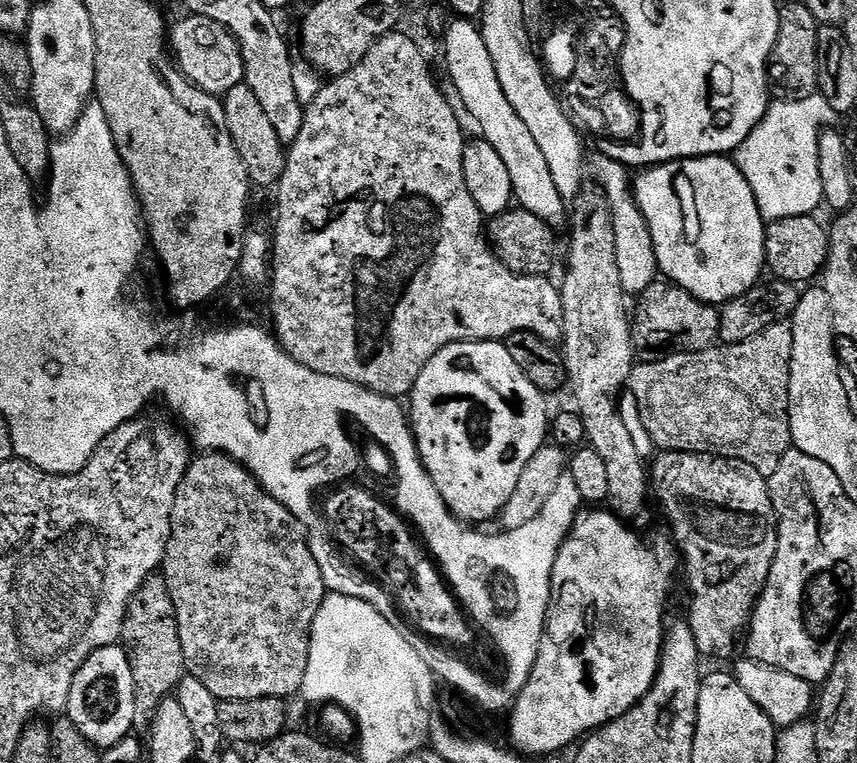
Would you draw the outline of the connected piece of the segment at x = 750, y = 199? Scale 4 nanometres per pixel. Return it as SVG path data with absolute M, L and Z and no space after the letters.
M724 154L719 156L695 156L689 160L672 160L669 164L649 166L643 169L637 176L640 177L637 180L635 177L634 195L648 223L650 238L652 239L654 254L656 255L656 267L662 273L665 281L677 284L682 290L694 294L694 298L698 298L702 302L717 306L722 306L726 301L746 294L746 290L750 290L761 283L762 276L760 276L760 271L763 273L766 268L764 262L764 230L766 221L758 210L758 202L754 198L754 190L750 190L750 182L746 182L746 178L742 178L742 170L738 170L735 159L729 158Z

